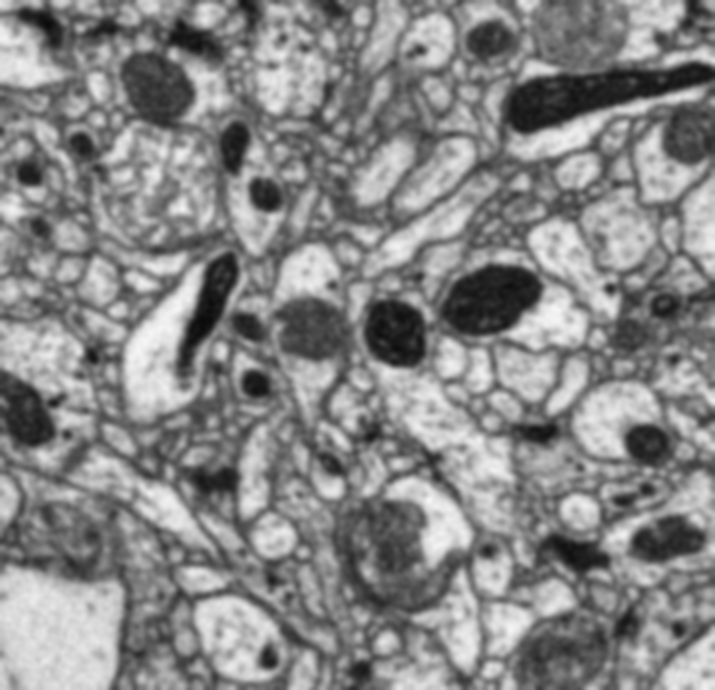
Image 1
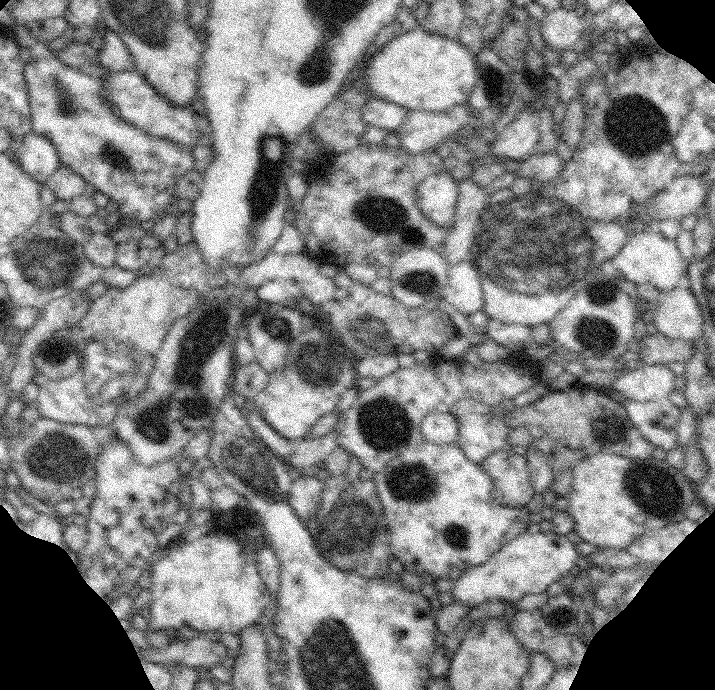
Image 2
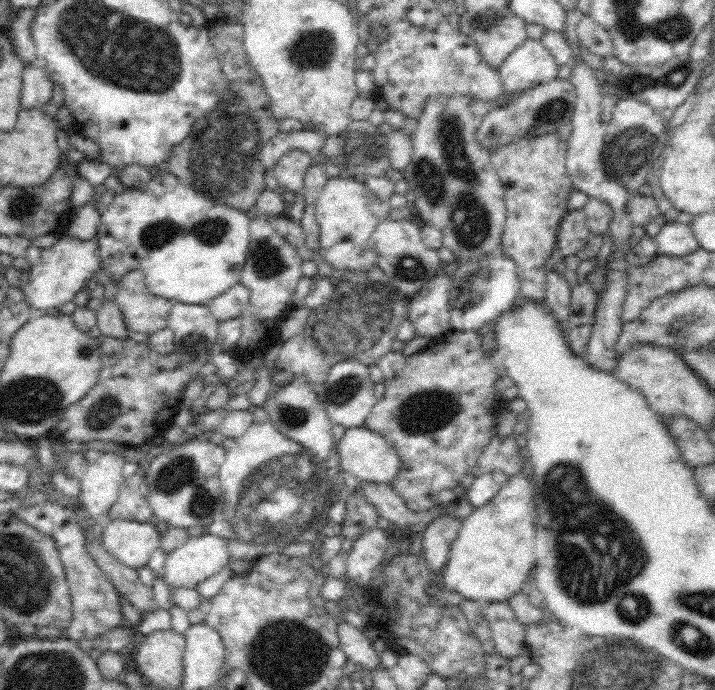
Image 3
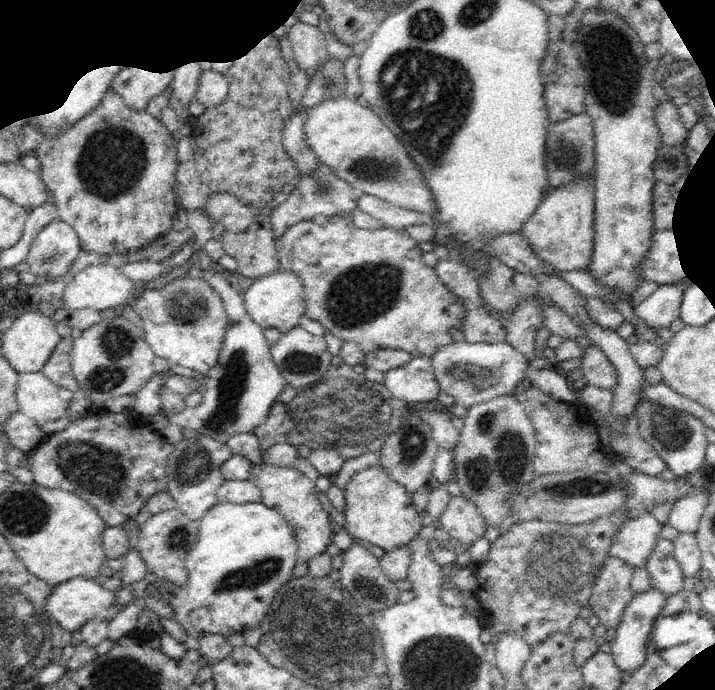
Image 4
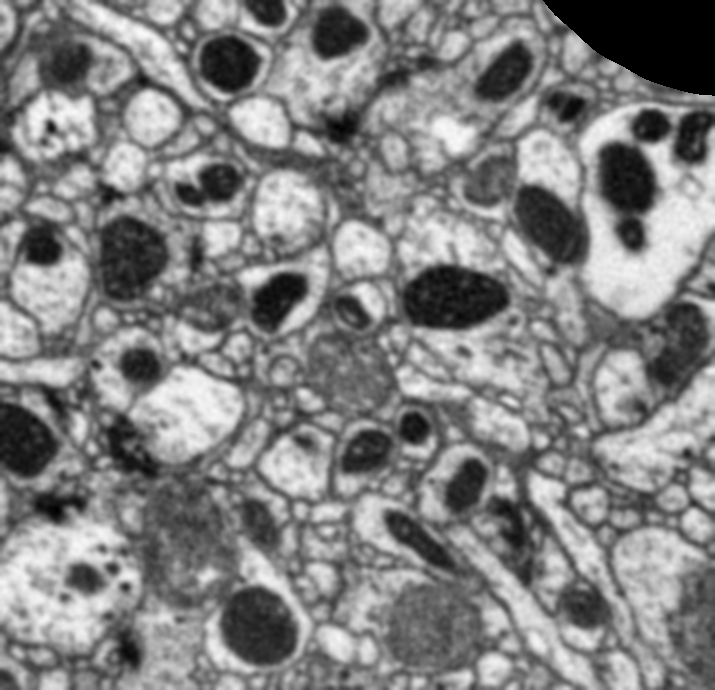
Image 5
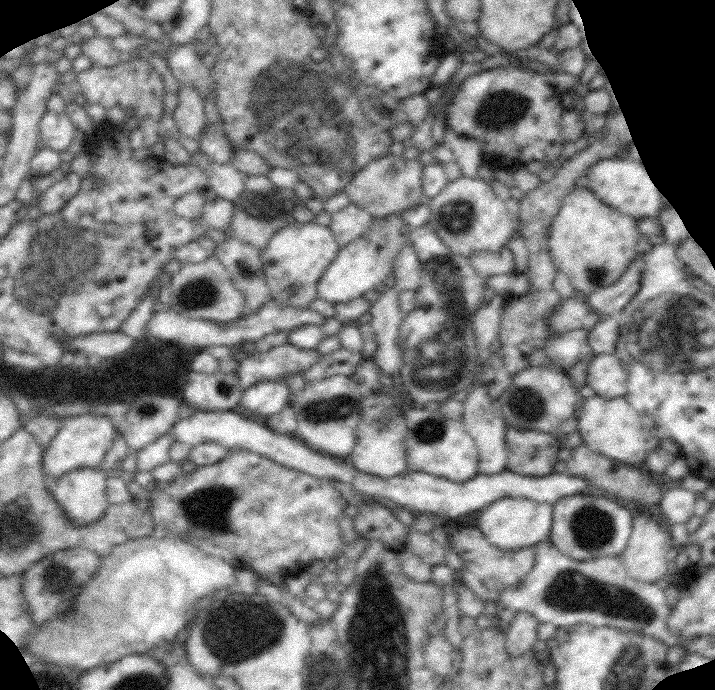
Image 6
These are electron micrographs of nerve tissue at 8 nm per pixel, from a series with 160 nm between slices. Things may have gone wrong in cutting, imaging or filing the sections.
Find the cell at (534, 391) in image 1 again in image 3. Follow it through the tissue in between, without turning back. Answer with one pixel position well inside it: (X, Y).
(146, 313)

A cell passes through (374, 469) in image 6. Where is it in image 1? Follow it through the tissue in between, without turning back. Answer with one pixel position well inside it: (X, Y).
(273, 537)

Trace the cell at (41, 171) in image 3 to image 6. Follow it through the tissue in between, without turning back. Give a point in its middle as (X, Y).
(514, 20)

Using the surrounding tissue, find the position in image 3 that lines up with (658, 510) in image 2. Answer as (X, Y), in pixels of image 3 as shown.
(14, 390)

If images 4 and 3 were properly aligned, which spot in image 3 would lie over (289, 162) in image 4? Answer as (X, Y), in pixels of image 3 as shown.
(437, 562)

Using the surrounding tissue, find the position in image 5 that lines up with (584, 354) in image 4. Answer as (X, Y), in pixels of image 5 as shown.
(573, 484)

